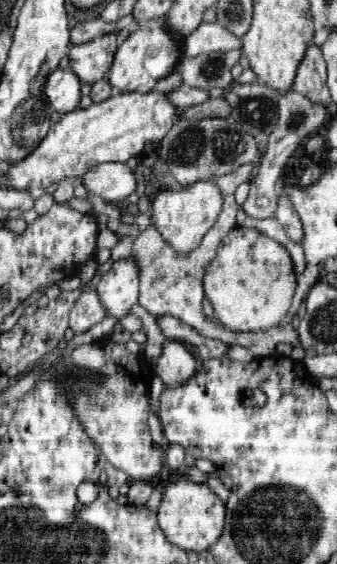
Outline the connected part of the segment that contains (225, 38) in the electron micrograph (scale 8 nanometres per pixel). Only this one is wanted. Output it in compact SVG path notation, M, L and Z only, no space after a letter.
M217 21L202 22L184 40L183 55L189 58L210 52L231 52L242 48L242 37L235 36Z

